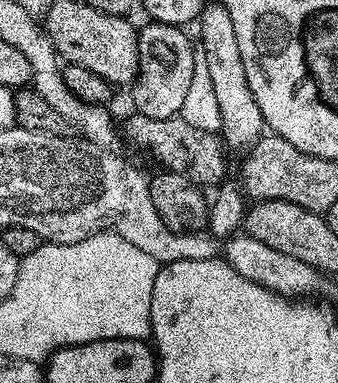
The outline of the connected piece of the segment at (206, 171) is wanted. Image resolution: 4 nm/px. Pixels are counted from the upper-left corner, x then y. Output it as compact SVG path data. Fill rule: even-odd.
M138 112L132 113L132 115L132 118L127 118L124 122L121 122L122 137L124 134L137 149L144 150L153 161L160 162L163 165L160 167L164 171L185 176L204 188L218 187L224 181L223 150L225 151L225 143L218 133L193 128L193 124L185 124L185 120L178 116L166 118L165 120L157 120Z

